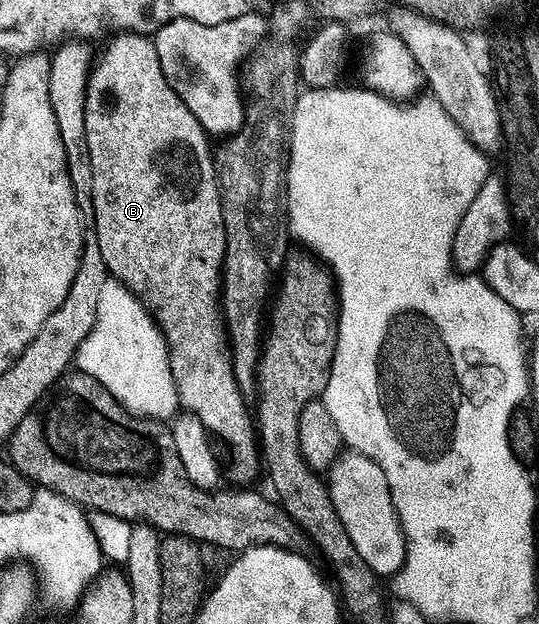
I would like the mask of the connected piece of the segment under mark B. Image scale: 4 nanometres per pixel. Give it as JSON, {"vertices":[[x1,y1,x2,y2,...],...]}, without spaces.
{"vertices":[[120,31,113,35,111,41,103,48,99,61,94,61,87,77,87,97,84,104,85,130,83,146,85,149,85,164,89,169,89,212,95,215,95,239,93,244,103,259,103,267,114,279,123,284,134,296,139,298,144,308,151,313,163,341,167,343,167,361,173,374,175,389,179,395,179,407,184,413,191,413,202,422,212,437,217,438,227,447,225,456,225,476,232,480,232,485,247,486,255,475,261,472,260,445,257,443,257,429,253,423,252,413,247,413,245,393,239,389,235,380,235,371,231,365,231,349,227,339,227,329,223,326,221,311,221,277,223,275,223,255,225,254,225,226,223,211,219,197,219,181,217,179,217,164,213,152,207,149,208,133,197,122,197,118,187,109,185,102,171,89,165,74,161,74,161,66,157,58,154,39,146,35]]}

